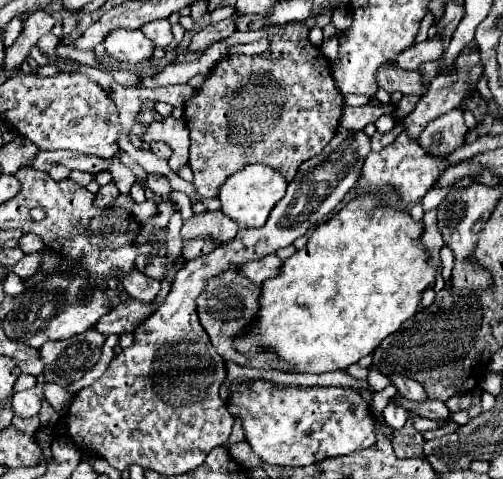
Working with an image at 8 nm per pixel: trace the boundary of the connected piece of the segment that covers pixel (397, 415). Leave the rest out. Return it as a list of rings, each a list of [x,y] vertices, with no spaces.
[[[392,398],[392,400],[388,402],[388,406],[384,408],[384,422],[386,422],[390,428],[400,430],[400,428],[404,426],[406,418],[408,418],[406,408],[400,406],[400,402],[398,402],[396,398]]]

